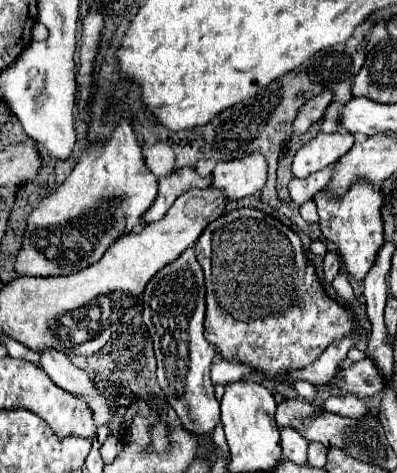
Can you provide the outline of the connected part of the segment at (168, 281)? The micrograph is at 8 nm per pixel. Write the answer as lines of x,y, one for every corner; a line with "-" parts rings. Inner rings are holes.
186,249
172,265
166,265
146,285
142,295
142,317
154,341
158,359
158,383
166,393
168,405
176,411
182,427
194,433
212,435
220,421
220,405
214,397
214,387
208,377
216,347
204,337
204,311
206,311
204,273
196,261
194,249

